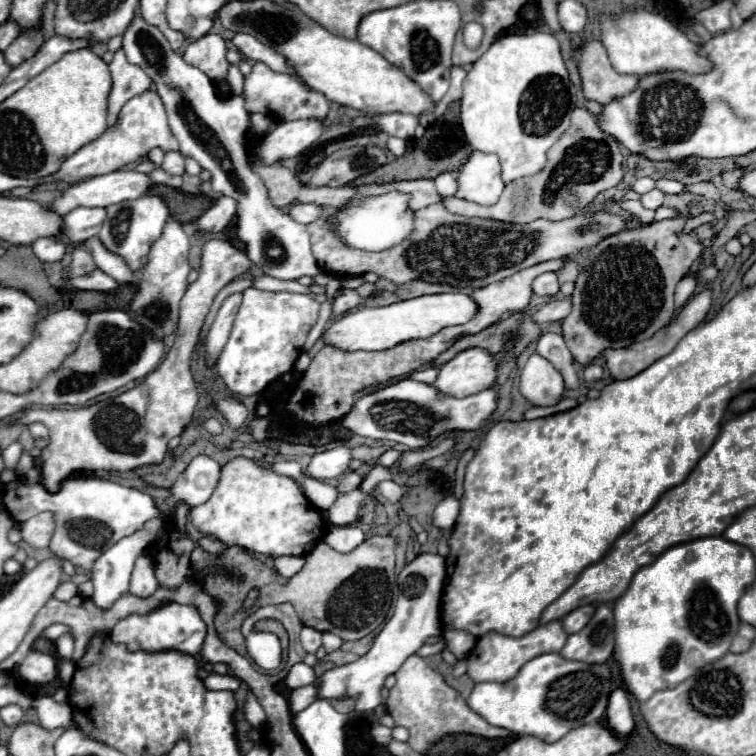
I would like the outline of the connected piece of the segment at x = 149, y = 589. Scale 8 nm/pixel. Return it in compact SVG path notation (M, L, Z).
M143 551L135 561L129 591L137 597L147 597L155 591L155 587L159 587L159 583L157 583L155 569L153 569L153 557L149 555L149 551Z

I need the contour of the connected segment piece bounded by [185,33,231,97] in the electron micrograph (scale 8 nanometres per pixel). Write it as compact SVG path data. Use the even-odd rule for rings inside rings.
M209 33L191 42L191 47L185 51L185 59L189 65L199 67L215 83L221 97L231 97L231 89L227 85L227 43L220 34Z

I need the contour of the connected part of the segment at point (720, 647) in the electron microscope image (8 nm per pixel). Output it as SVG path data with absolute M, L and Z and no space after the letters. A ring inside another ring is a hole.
M703 537L689 543L667 549L655 563L641 567L627 591L615 601L615 651L613 657L619 663L625 687L633 693L639 703L651 699L655 691L675 687L683 679L695 675L699 667L723 657L729 651L729 643L735 637L739 617L737 601L743 589L755 579L755 557L753 553L727 539Z

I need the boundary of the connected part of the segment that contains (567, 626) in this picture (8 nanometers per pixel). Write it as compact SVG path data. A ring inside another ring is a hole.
M583 605L583 607L577 607L575 611L571 611L569 615L563 617L563 629L571 635L571 633L579 633L587 623L589 619L595 615L595 607L593 605Z

